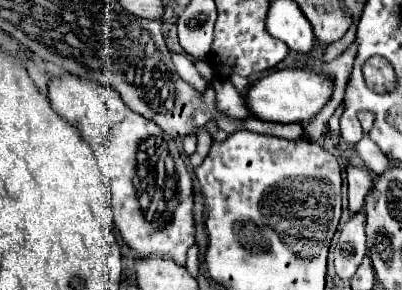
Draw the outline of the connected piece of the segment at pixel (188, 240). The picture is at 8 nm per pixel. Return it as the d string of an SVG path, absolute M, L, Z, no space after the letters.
M61 74L49 82L49 102L53 110L63 120L73 124L81 132L81 138L91 146L99 162L101 182L111 194L113 226L121 234L123 242L133 248L141 258L163 256L177 262L179 266L185 266L187 250L195 244L193 180L177 150L175 140L167 136L155 122L143 118L127 104L123 104L121 96L115 94L115 90L105 88L103 84L91 84L89 80L79 80L71 74Z

